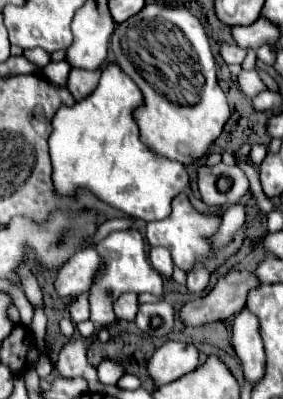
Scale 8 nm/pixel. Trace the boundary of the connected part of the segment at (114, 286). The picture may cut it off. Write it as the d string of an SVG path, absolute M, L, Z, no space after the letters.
M137 229L129 231L113 231L109 233L103 241L95 245L99 251L99 257L105 265L103 273L97 273L93 279L93 285L89 289L89 308L90 320L99 327L105 323L111 323L116 320L113 312L113 303L119 299L123 293L153 293L153 295L163 295L163 277L151 267L147 253L145 253L145 243L143 237Z

